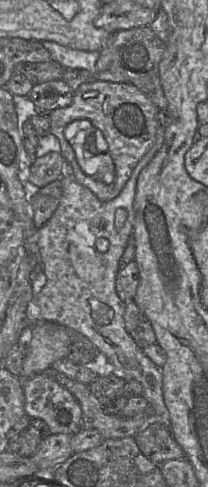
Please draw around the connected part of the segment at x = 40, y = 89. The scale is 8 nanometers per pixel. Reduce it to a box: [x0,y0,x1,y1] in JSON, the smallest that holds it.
[28,79,73,114]

